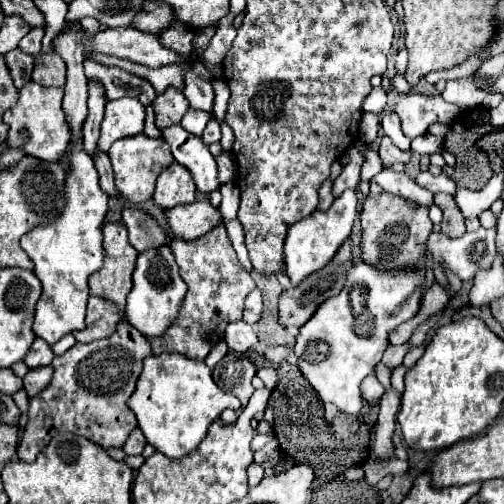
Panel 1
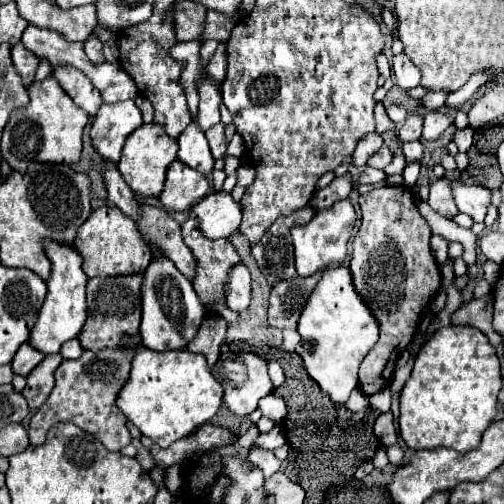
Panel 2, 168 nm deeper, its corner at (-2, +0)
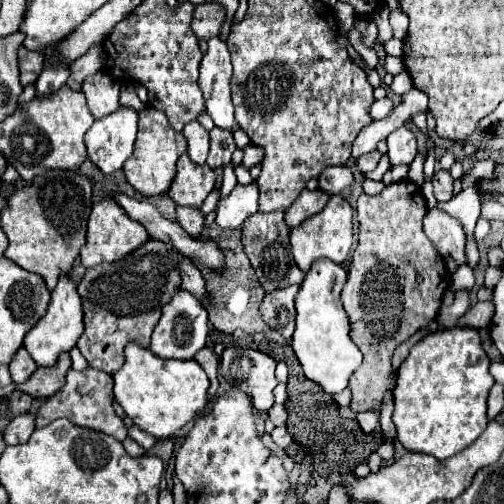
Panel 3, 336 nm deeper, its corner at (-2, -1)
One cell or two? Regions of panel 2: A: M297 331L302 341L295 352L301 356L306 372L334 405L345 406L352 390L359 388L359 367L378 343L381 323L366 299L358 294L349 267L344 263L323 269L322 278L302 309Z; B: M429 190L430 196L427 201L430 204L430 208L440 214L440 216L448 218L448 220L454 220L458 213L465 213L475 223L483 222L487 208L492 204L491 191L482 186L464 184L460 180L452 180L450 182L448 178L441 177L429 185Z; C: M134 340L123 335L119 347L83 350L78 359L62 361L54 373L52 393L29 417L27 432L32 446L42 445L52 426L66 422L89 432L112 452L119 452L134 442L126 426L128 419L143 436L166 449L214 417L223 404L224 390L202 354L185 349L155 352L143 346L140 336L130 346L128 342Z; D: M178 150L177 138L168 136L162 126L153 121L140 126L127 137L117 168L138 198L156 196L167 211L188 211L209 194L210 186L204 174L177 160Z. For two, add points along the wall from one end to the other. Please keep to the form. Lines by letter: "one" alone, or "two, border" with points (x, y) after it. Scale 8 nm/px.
A: one
B: two, border (449, 181), (448, 186), (453, 202), (459, 212)
C: two, border (142, 345), (135, 350), (128, 381), (119, 390), (115, 399), (117, 407), (126, 419)
D: two, border (176, 160), (165, 171), (163, 187), (158, 196)

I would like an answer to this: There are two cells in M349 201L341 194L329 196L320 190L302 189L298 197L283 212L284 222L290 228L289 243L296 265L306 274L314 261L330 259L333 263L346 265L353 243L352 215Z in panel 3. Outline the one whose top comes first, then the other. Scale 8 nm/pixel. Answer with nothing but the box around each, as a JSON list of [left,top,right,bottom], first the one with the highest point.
[[284,189,329,230],[289,194,353,274]]

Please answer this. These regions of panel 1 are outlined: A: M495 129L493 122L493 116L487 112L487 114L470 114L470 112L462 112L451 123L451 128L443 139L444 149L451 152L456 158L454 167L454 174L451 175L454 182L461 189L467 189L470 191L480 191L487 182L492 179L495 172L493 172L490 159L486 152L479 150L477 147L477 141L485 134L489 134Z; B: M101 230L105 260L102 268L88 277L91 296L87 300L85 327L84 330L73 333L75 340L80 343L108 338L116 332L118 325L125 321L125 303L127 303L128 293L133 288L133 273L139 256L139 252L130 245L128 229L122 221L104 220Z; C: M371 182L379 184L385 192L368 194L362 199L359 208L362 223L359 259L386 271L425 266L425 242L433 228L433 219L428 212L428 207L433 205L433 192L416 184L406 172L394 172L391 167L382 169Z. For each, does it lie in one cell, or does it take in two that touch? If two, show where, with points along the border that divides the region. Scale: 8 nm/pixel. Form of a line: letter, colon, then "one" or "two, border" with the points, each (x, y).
A: one
B: two, border (91, 296), (107, 298), (124, 311)
C: two, border (385, 191), (408, 200), (417, 201), (427, 207)

